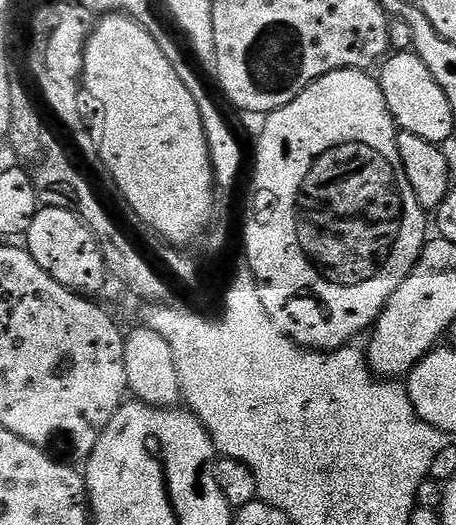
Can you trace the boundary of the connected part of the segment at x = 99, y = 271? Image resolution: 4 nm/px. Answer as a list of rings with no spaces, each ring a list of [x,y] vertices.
[[[47,205],[39,208],[25,234],[25,248],[45,272],[57,279],[57,283],[75,293],[95,295],[91,293],[101,292],[109,282],[106,259],[99,239],[74,209]]]

